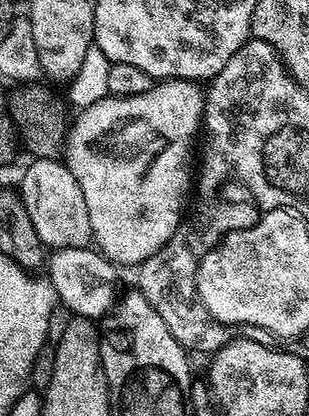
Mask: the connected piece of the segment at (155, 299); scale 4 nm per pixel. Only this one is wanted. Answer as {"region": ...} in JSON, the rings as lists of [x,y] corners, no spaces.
{"region":[[[196,211],[192,212],[182,220],[175,235],[164,247],[141,262],[137,269],[139,272],[138,290],[158,312],[176,341],[190,352],[199,351],[211,355],[239,337],[276,348],[279,343],[278,338],[269,330],[251,325],[224,325],[216,320],[200,301],[196,283],[191,283],[191,277],[196,277],[193,269],[198,269],[199,261],[210,250],[210,247],[205,245],[205,237],[201,237],[201,245],[197,245],[197,229],[201,229],[201,225],[209,225],[208,213],[205,217],[201,217]]]}

